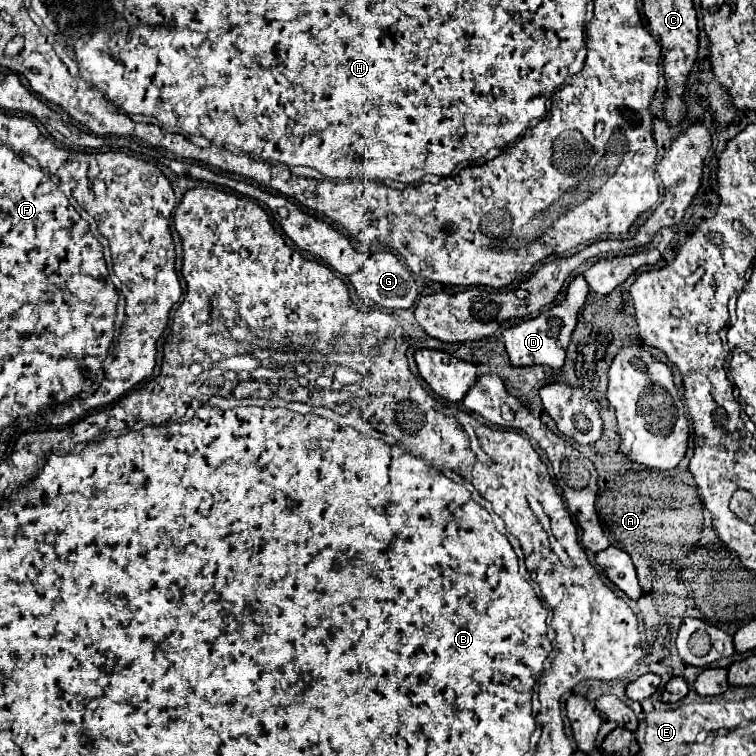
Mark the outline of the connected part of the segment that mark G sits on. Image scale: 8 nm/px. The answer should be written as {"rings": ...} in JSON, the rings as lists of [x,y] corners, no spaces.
{"rings":[[[388,250],[370,254],[366,264],[362,266],[362,270],[358,270],[350,276],[350,283],[365,306],[370,308],[372,303],[378,308],[386,310],[408,309],[416,304],[416,298],[418,298],[412,272],[398,260],[396,254],[392,254]]]}

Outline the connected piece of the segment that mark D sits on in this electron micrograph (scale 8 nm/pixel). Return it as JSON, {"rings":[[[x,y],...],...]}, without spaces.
{"rings":[[[576,276],[572,284],[568,286],[566,300],[558,306],[552,306],[550,310],[544,310],[540,316],[520,322],[518,326],[512,326],[504,330],[504,346],[510,356],[512,366],[530,366],[530,364],[542,364],[550,366],[552,370],[560,372],[566,360],[566,348],[570,344],[570,336],[578,322],[578,310],[582,308],[584,300],[588,296],[588,284],[582,280],[582,276]]]}

